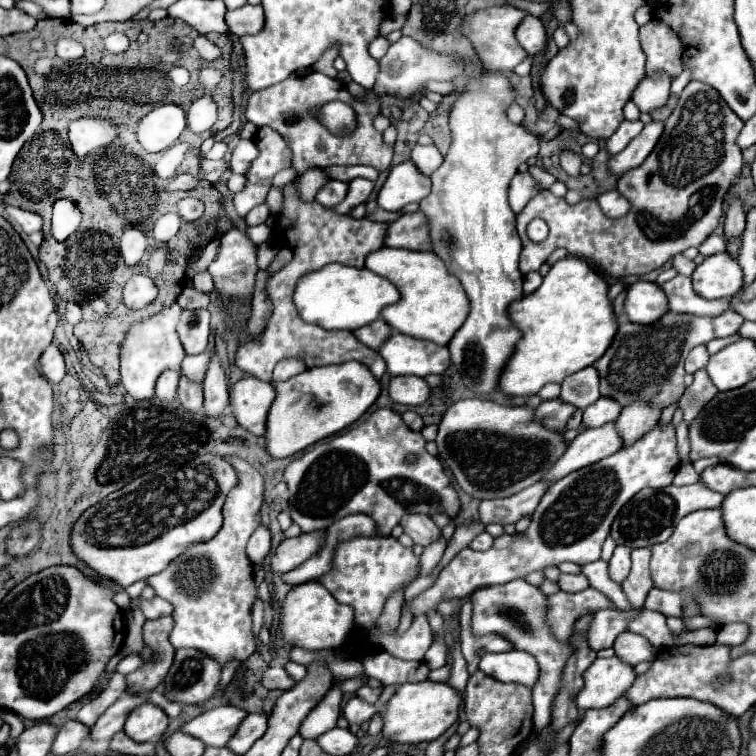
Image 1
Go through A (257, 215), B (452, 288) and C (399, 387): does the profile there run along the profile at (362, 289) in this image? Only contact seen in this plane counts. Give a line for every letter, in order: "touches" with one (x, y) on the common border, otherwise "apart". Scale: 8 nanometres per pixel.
A: apart
B: touches (390, 282)
C: apart

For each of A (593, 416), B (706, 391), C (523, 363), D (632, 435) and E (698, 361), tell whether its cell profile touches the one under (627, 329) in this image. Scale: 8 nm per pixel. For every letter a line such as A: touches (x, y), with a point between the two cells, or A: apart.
A: touches (613, 399)
B: touches (681, 394)
C: touches (608, 347)
D: touches (643, 401)
E: touches (686, 357)

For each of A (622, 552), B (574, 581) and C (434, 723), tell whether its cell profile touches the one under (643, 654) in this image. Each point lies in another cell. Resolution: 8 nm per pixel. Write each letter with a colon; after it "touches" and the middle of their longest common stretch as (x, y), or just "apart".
A: apart
B: apart
C: apart

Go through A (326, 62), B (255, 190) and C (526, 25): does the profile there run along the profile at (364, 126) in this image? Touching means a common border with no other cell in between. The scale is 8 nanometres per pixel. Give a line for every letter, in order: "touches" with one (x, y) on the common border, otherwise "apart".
A: touches (323, 74)
B: touches (282, 138)
C: apart

